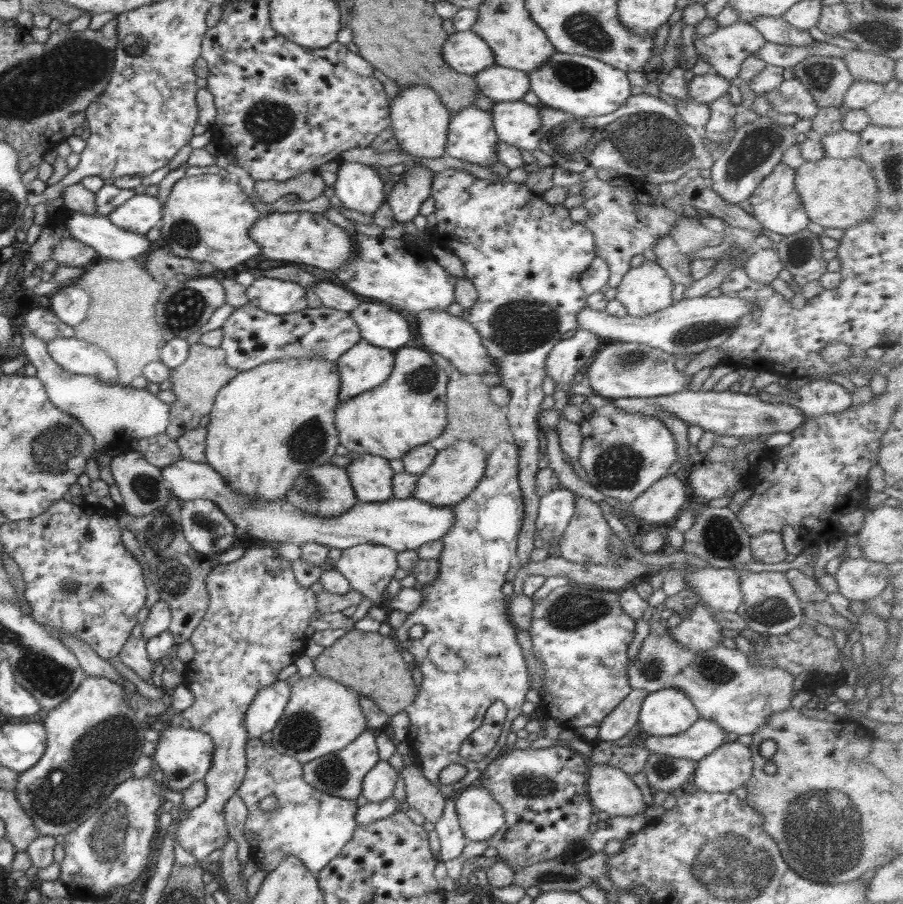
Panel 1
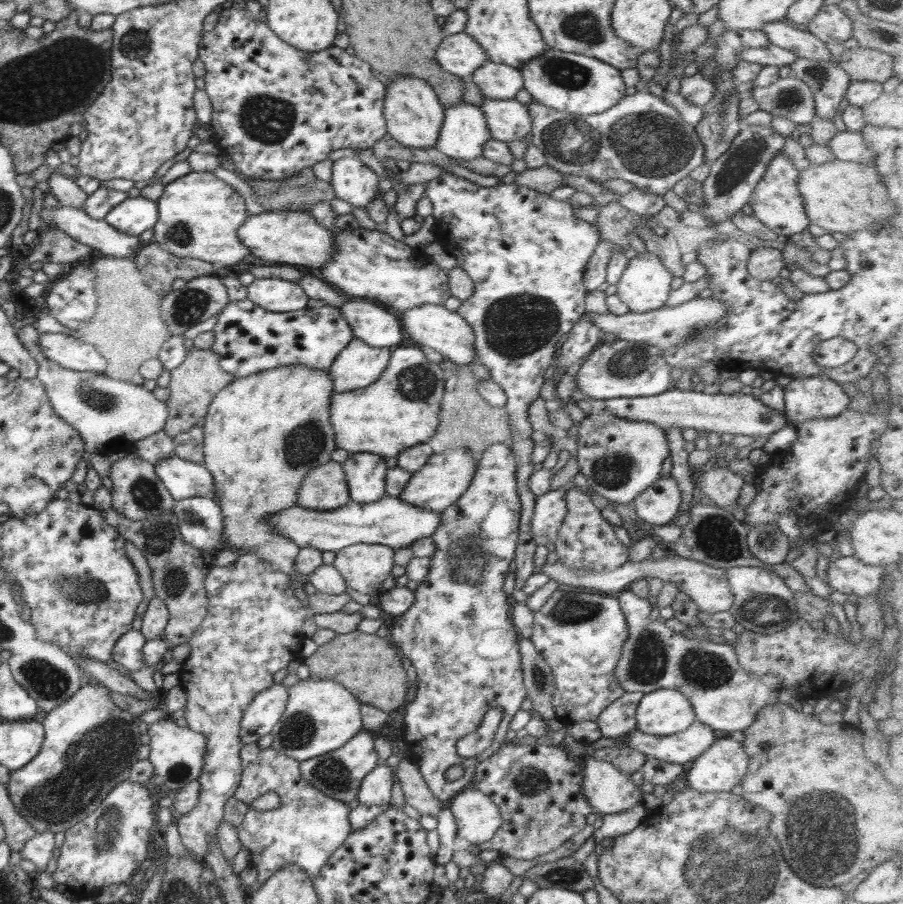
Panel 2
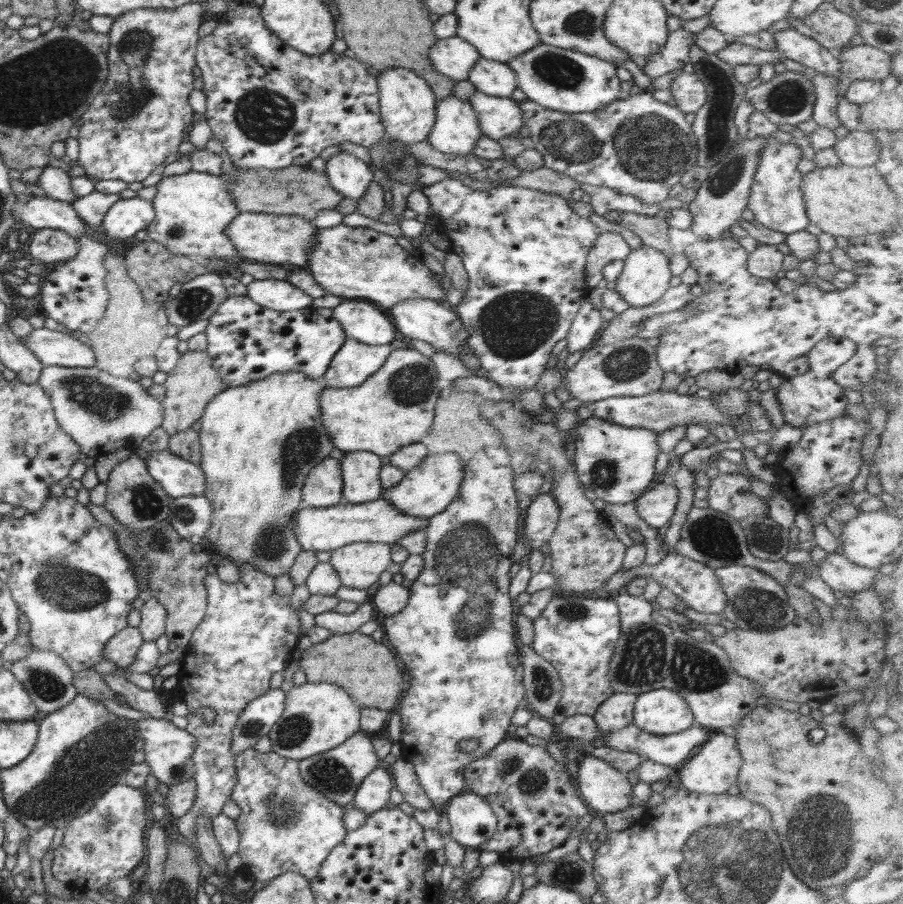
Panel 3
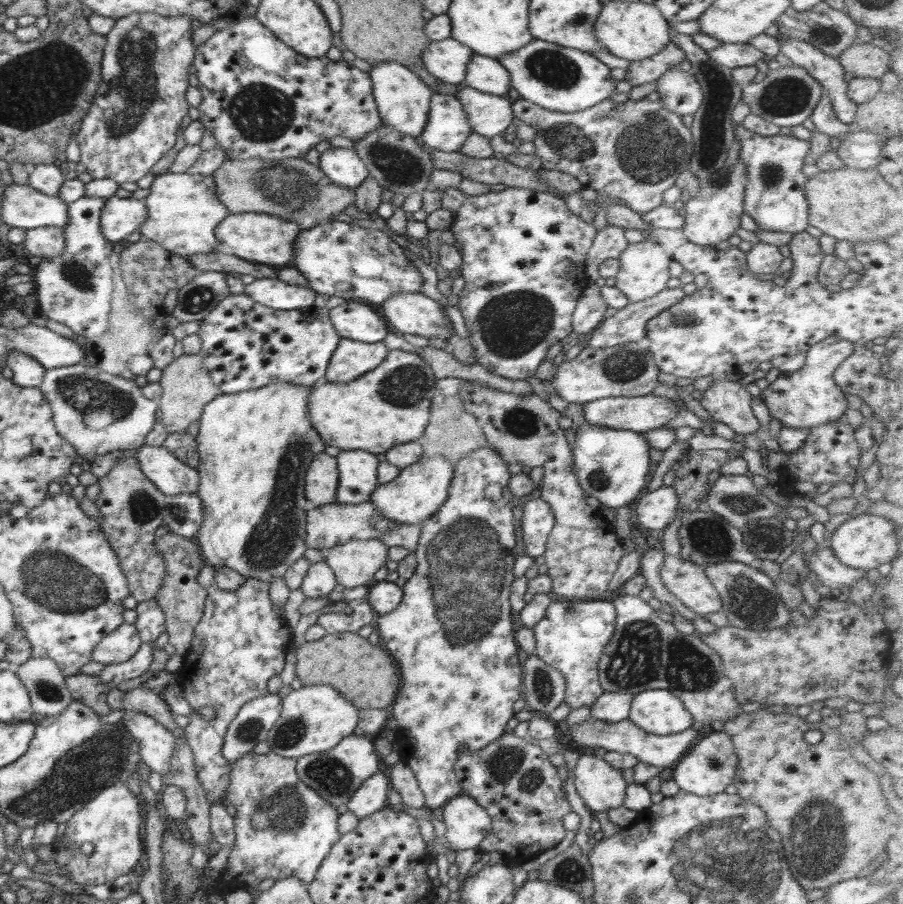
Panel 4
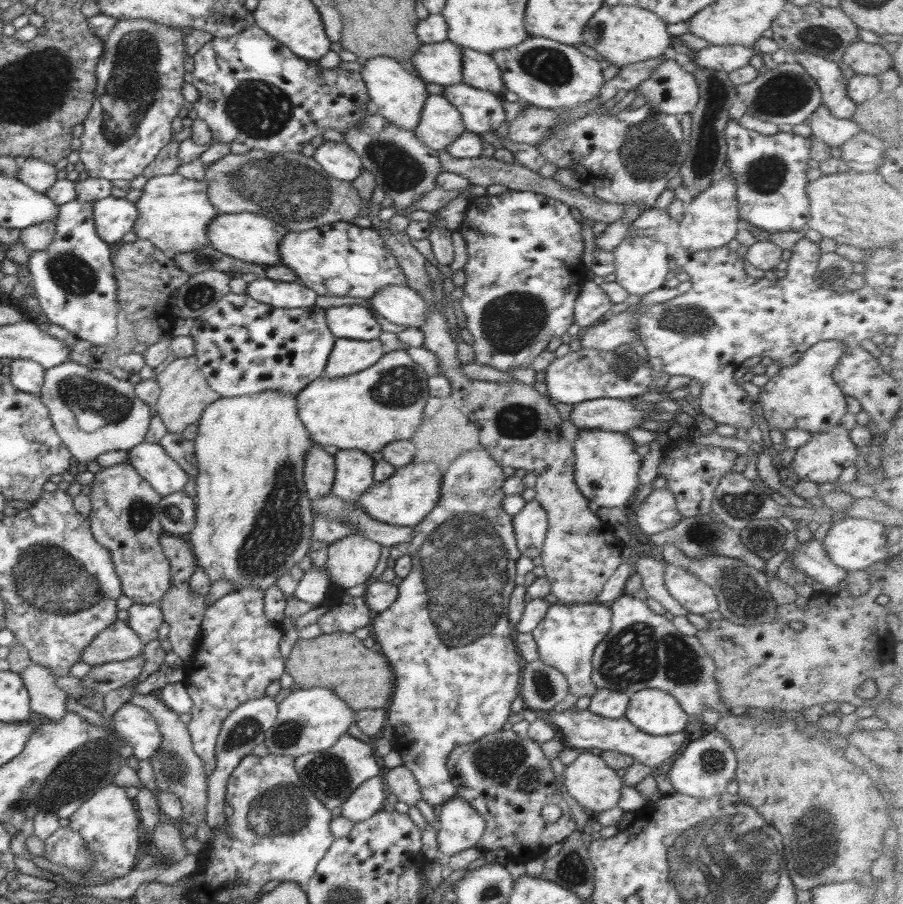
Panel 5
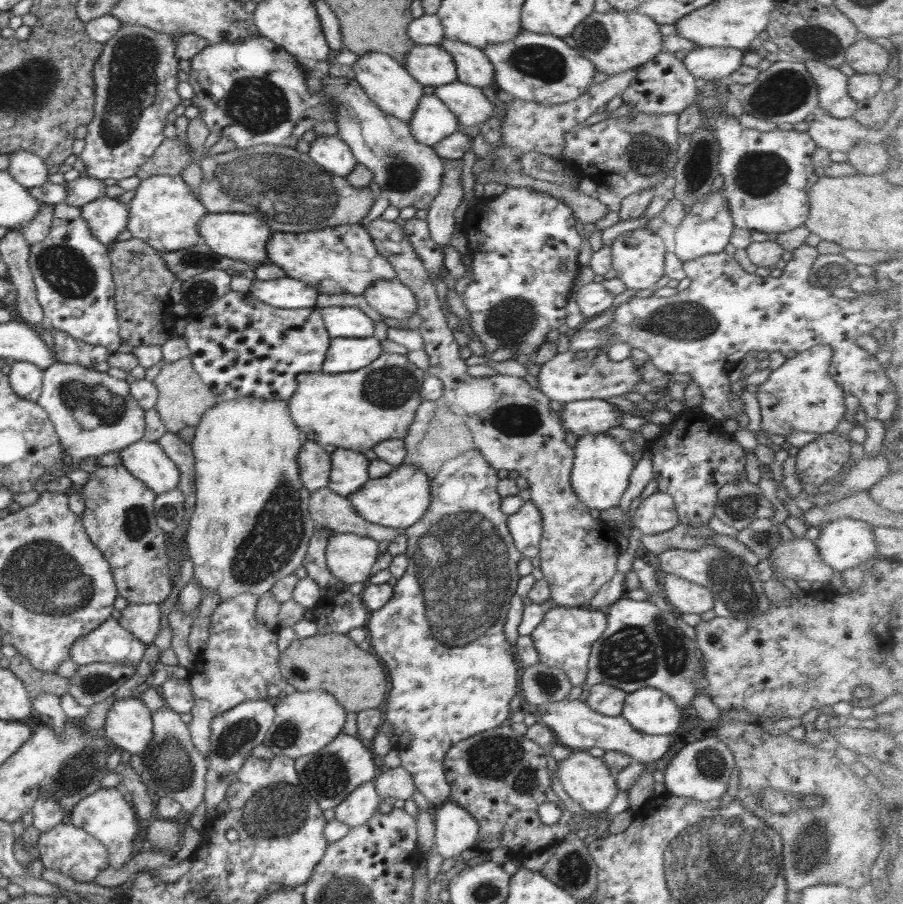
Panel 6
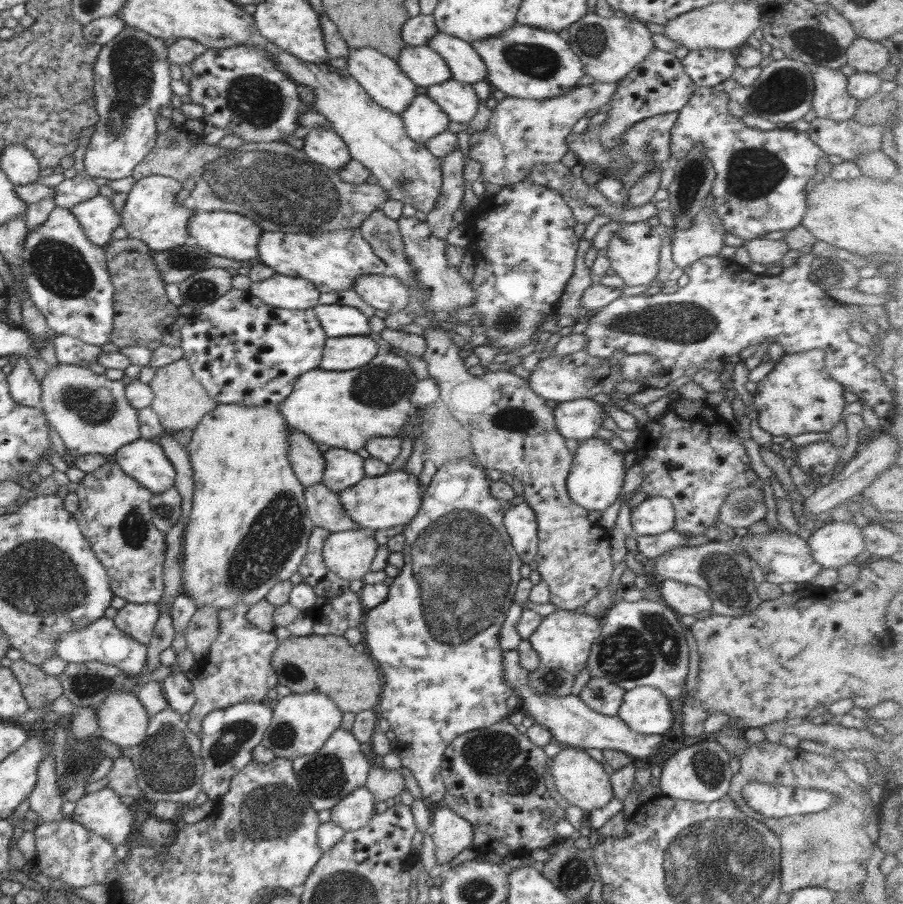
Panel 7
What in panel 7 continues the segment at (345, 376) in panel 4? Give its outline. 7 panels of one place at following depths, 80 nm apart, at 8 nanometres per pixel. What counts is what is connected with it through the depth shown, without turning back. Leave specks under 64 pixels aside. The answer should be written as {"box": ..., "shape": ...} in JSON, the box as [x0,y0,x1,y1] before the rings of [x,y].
{"box":[319,336,379,372],"shape":[[[369,336],[328,337],[319,369],[340,372],[368,364],[379,352],[379,344]]]}

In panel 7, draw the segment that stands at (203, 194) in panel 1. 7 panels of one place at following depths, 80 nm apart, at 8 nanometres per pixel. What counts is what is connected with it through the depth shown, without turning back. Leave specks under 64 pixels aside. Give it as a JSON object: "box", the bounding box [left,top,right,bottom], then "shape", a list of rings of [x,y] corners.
{"box":[121,175,196,251],"shape":[[[152,175],[137,179],[121,211],[121,225],[128,232],[128,237],[141,240],[152,251],[165,251],[183,245],[190,237],[188,221],[196,210],[190,201],[183,206],[176,205],[174,199],[181,188],[182,182],[168,176]]]}

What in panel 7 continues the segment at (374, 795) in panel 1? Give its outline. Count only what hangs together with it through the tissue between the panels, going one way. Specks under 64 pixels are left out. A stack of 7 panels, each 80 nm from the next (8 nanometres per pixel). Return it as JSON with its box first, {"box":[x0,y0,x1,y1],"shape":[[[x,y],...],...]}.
{"box":[330,786,376,832],"shape":[[[365,786],[357,788],[330,810],[331,822],[345,832],[362,829],[374,815],[374,804],[376,800]]]}

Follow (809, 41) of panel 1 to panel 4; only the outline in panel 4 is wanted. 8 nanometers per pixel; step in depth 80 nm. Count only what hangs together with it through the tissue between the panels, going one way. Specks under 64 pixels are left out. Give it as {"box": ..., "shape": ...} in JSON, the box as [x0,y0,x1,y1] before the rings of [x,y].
{"box":[778,38,860,131],"shape":[[[797,38],[782,40],[778,52],[817,80],[830,97],[837,118],[851,126],[851,131],[859,130],[860,127],[854,121],[857,103],[848,98],[845,70],[836,57],[828,56],[809,42]]]}

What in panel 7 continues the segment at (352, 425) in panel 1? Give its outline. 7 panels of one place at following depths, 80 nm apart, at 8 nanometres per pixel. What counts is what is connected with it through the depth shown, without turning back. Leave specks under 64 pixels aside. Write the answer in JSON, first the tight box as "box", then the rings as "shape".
{"box":[278,351,422,452],"shape":[[[382,351],[371,362],[354,370],[340,372],[323,369],[308,370],[294,382],[294,390],[284,403],[278,406],[287,426],[299,430],[318,444],[343,448],[352,452],[365,446],[369,438],[398,437],[409,414],[417,408],[410,403],[416,382],[422,378],[422,369],[413,360],[407,361],[393,353]]]}

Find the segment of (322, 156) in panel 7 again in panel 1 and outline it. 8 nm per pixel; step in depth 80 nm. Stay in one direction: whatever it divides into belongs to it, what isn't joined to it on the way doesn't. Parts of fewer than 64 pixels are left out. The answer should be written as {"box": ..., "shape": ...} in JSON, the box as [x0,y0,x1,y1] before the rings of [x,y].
{"box":[333,161,386,214],"shape":[[[344,161],[338,167],[333,189],[342,204],[362,214],[373,214],[386,202],[384,199],[385,178],[374,168],[358,162]]]}

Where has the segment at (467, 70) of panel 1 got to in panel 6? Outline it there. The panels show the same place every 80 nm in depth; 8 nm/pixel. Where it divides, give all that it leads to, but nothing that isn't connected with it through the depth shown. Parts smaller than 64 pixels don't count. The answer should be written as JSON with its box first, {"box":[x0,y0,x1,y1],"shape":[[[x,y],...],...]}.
{"box":[403,45,457,87],"shape":[[[414,45],[403,65],[423,86],[438,87],[457,80],[452,55],[439,45]]]}

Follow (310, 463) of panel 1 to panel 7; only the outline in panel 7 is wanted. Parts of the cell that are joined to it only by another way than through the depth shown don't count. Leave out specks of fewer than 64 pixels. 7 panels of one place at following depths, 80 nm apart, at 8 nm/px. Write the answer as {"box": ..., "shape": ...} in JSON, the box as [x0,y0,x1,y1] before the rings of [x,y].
{"box":[181,404,314,609],"shape":[[[218,404],[214,410],[205,414],[202,420],[193,429],[192,440],[186,447],[192,462],[192,471],[194,472],[194,492],[189,514],[189,521],[183,534],[183,556],[181,579],[183,582],[182,591],[193,598],[194,604],[200,609],[204,605],[216,609],[228,609],[244,603],[246,605],[255,605],[262,600],[270,589],[278,582],[288,580],[292,574],[298,572],[298,567],[307,553],[307,542],[311,535],[314,523],[307,515],[307,504],[305,501],[305,486],[296,479],[292,465],[288,461],[287,450],[289,449],[289,428],[285,418],[280,414],[278,407],[250,407],[236,404]]]}

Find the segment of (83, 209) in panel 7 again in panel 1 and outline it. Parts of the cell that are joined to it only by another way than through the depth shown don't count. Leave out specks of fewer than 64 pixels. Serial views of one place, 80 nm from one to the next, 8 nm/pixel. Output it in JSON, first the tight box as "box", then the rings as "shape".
{"box":[108,194,162,235],"shape":[[[135,194],[110,212],[108,218],[120,228],[145,235],[150,228],[160,225],[162,209],[158,198],[146,194]]]}

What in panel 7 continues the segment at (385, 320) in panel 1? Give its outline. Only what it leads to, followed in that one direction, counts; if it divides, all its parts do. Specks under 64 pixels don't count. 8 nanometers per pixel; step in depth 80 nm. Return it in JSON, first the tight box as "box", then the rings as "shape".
{"box":[314,304,370,337],"shape":[[[318,304],[314,312],[326,337],[368,336],[370,322],[358,308],[334,304]]]}

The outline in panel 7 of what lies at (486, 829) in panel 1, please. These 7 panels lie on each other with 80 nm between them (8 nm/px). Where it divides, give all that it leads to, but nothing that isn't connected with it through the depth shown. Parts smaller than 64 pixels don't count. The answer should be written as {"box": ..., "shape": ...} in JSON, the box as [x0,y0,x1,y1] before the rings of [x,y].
{"box":[432,808,474,866],"shape":[[[434,808],[432,825],[437,864],[447,866],[459,853],[473,845],[474,827],[448,808]]]}

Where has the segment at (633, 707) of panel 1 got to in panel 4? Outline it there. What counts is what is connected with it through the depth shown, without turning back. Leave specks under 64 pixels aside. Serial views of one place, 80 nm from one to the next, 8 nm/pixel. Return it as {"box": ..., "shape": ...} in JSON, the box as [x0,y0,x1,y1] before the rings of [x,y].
{"box":[591,691,633,723],"shape":[[[604,691],[591,706],[591,716],[602,722],[615,723],[629,718],[633,695]]]}

